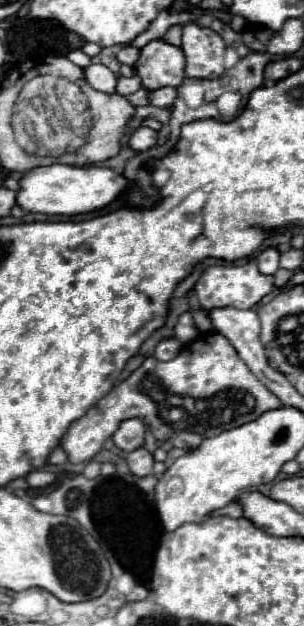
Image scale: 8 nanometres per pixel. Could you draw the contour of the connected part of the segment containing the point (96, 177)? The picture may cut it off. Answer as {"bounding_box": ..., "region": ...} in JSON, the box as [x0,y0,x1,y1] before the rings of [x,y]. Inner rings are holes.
{"bounding_box":[16,164,128,214],"region":[[[52,164],[52,166],[38,166],[28,170],[20,178],[20,190],[16,192],[16,204],[22,210],[30,212],[42,212],[42,214],[86,214],[104,208],[114,198],[120,196],[120,192],[128,186],[128,180],[114,172],[112,168],[100,168],[100,166],[66,166],[66,164]]]}

